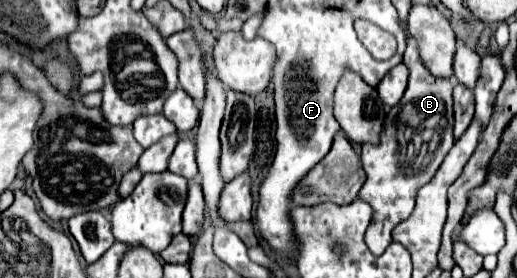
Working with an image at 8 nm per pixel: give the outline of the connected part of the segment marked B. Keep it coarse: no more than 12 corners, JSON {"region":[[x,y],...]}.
{"region":[[423,68],[409,86],[379,146],[363,144],[359,200],[373,254],[413,212],[455,142],[453,82]]}

